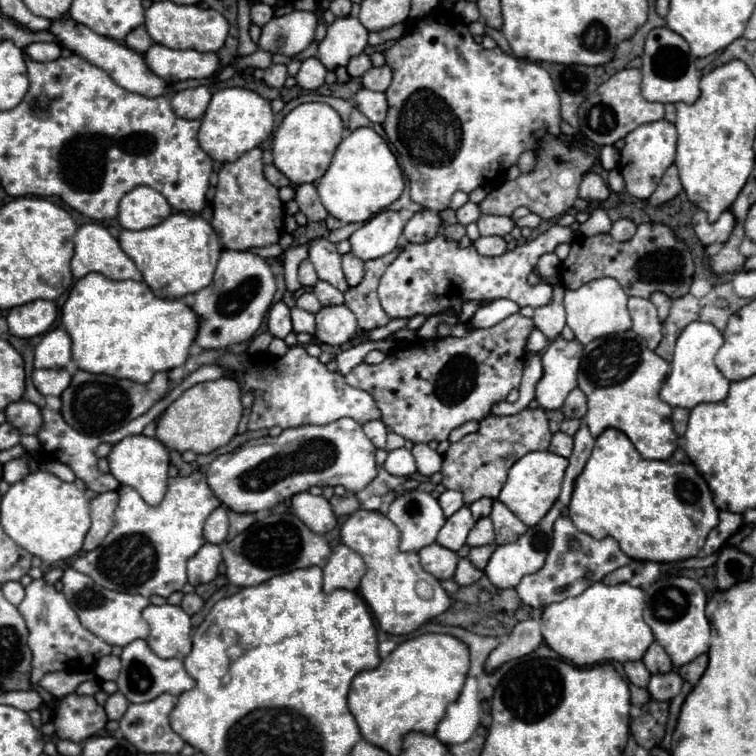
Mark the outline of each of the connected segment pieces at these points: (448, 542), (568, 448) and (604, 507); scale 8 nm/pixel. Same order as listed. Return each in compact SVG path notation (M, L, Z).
M462 506L462 510L458 510L458 514L452 514L446 524L442 526L442 530L438 532L436 542L448 550L460 550L466 544L468 532L474 528L476 520L472 518L468 506Z
M556 432L554 436L552 436L552 442L550 442L550 452L554 452L554 454L560 454L560 456L564 456L564 458L568 458L570 454L572 454L572 446L574 446L574 440L572 440L572 436L568 436L568 434L564 434L564 432Z
M606 428L596 438L596 446L574 482L568 516L578 530L592 538L612 536L630 558L652 562L696 556L708 532L718 526L718 508L694 464L644 460L630 438L616 428Z

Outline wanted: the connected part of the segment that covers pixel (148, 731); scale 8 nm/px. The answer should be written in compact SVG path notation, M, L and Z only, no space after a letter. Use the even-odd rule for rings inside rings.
M160 694L158 698L144 702L144 704L130 704L126 714L119 721L119 729L122 730L124 738L134 744L140 752L146 754L158 754L158 752L166 752L166 754L180 754L180 750L184 748L184 740L170 728L168 724L168 716L174 708L176 698L172 694Z

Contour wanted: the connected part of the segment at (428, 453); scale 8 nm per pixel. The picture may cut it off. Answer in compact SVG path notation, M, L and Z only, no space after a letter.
M414 444L412 456L414 456L418 472L422 476L432 476L442 466L442 456L436 450L432 450L428 444Z

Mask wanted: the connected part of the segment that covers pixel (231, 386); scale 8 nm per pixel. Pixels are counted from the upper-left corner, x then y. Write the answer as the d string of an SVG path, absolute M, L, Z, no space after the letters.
M220 378L188 388L160 414L156 422L156 440L180 454L186 450L196 454L214 452L216 448L228 444L236 434L238 422L242 418L240 396L240 386L230 378Z

